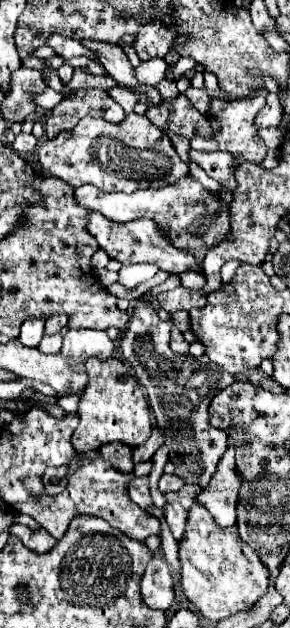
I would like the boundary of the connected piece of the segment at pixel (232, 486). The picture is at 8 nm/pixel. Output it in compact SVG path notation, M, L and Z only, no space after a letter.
M230 445L220 459L216 473L212 475L208 487L196 497L200 505L204 505L214 521L222 527L236 525L236 503L238 503L238 489L242 479L236 475L234 469L234 447Z

